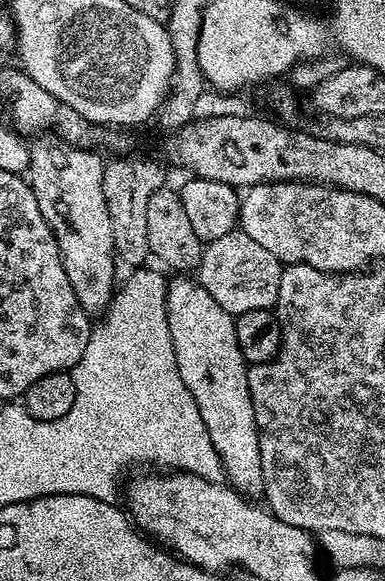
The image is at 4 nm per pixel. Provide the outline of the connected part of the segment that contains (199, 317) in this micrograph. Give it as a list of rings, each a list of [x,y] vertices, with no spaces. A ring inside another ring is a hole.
[[[189,276],[174,278],[177,279],[168,283],[165,299],[180,379],[187,385],[203,416],[204,426],[224,465],[226,481],[244,497],[260,497],[264,493],[265,481],[258,426],[255,424],[254,402],[247,384],[249,365],[239,349],[234,317],[221,305],[215,304],[211,292],[207,292],[200,281]]]

